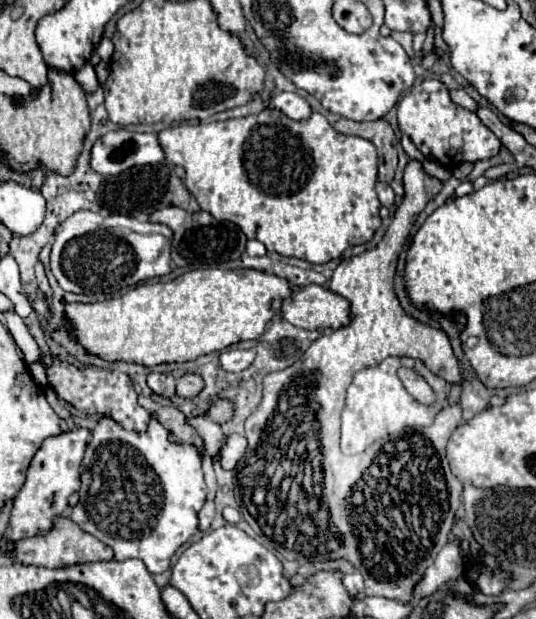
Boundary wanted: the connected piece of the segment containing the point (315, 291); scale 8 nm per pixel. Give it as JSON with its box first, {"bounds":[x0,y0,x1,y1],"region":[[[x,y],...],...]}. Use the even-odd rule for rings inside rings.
{"bounds":[281,285,349,329],"region":[[[305,285],[283,301],[281,315],[301,329],[339,329],[349,323],[349,303],[321,285]]]}

